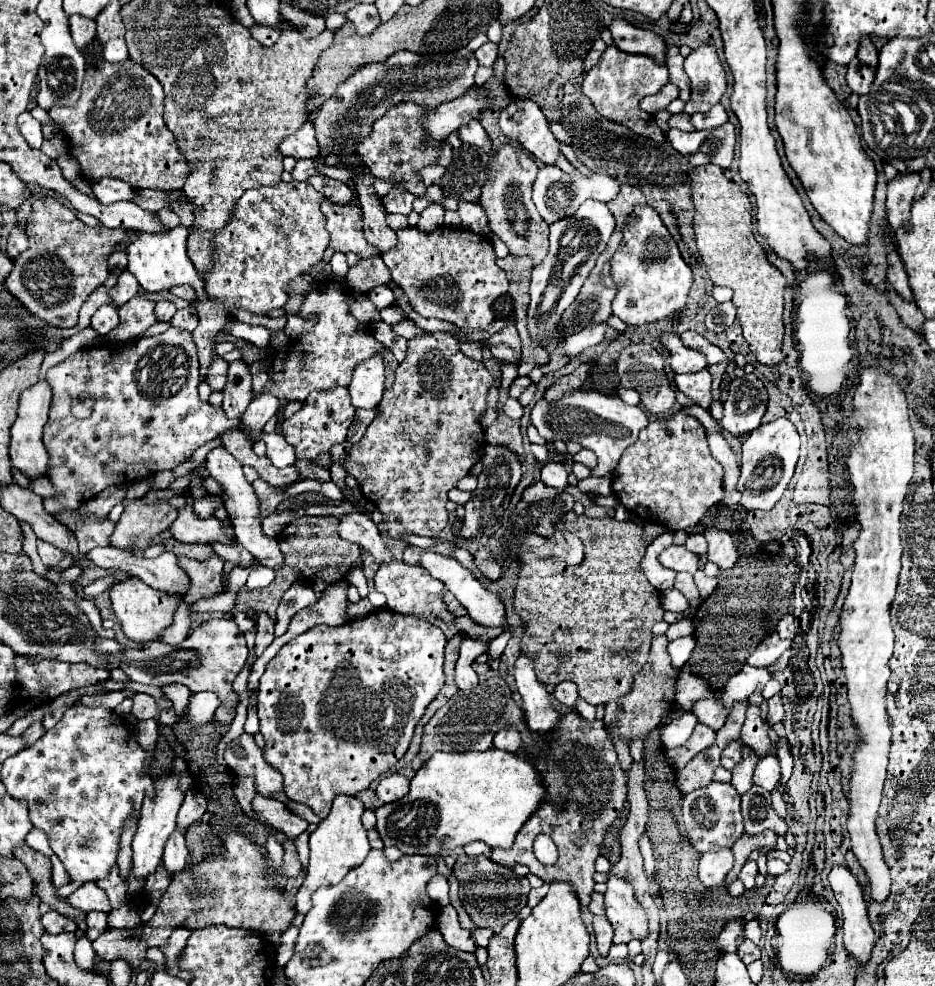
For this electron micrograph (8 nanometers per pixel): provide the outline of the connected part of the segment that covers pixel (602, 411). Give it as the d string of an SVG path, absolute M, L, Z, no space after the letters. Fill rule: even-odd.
M576 391L558 399L556 405L546 405L546 399L540 399L530 411L530 421L548 443L562 439L592 449L598 457L598 465L592 470L595 477L612 475L622 453L636 443L638 433L648 425L648 417L640 407L630 407L620 397L608 397L596 391Z

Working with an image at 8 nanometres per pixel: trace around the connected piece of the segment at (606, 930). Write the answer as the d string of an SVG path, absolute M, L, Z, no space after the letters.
M594 915L592 923L594 923L596 943L598 943L598 953L602 957L606 957L612 947L612 925L610 925L610 921L606 921L606 917L600 917L600 915Z

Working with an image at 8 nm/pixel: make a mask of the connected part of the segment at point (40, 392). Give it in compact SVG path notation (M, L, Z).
M40 381L36 385L24 389L20 393L20 401L18 401L18 417L10 429L10 433L12 433L12 437L10 437L10 465L14 469L18 469L22 475L26 475L28 479L44 477L50 467L50 455L42 443L42 429L48 421L50 399L52 399L52 391L50 391L48 381Z

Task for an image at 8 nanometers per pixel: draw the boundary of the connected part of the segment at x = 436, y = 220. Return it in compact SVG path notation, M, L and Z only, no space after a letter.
M430 205L430 207L426 207L426 211L420 213L418 229L422 229L422 231L434 231L440 225L444 225L444 209L440 205Z

